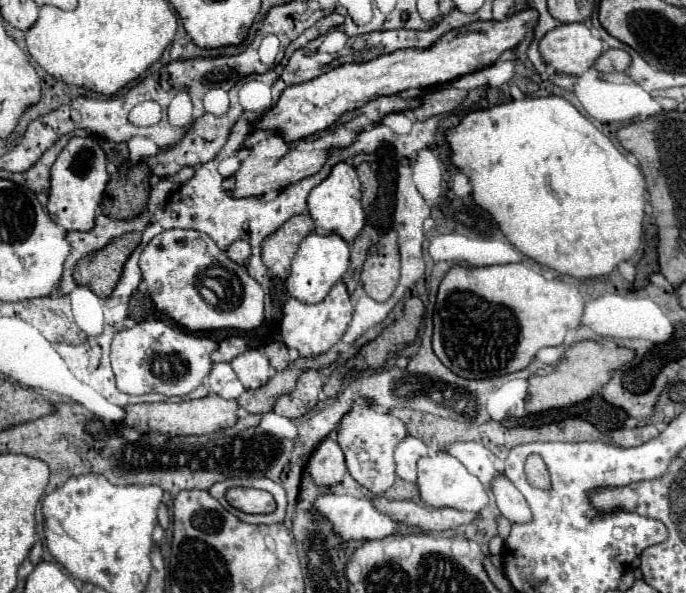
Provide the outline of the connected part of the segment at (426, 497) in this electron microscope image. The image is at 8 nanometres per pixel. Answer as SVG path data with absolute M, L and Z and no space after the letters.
M445 451L435 453L433 457L421 457L417 463L417 489L419 489L419 497L425 505L429 507L453 507L459 511L481 511L489 497L487 491L483 487L483 483L471 475L455 457L451 457Z

